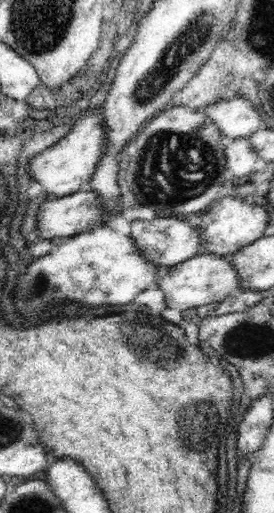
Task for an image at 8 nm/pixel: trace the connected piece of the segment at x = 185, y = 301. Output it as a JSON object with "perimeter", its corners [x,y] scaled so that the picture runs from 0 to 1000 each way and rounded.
{"perimeter":[[[723,495],[606,526],[577,546],[577,558],[595,565],[595,593],[668,606],[803,593],[847,565],[876,559],[876,544],[869,528],[843,522],[839,503]]]}

